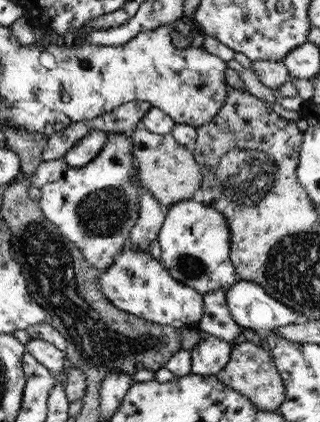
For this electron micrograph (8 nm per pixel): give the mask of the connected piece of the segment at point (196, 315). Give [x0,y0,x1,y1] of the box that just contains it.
[100,241,203,328]

